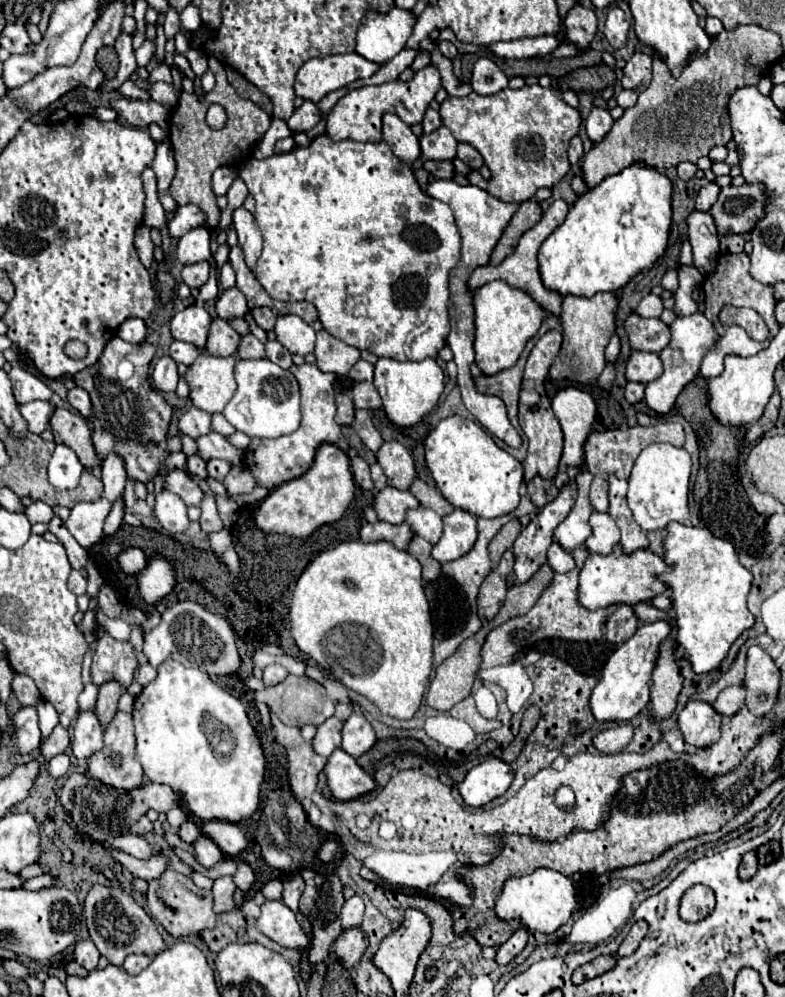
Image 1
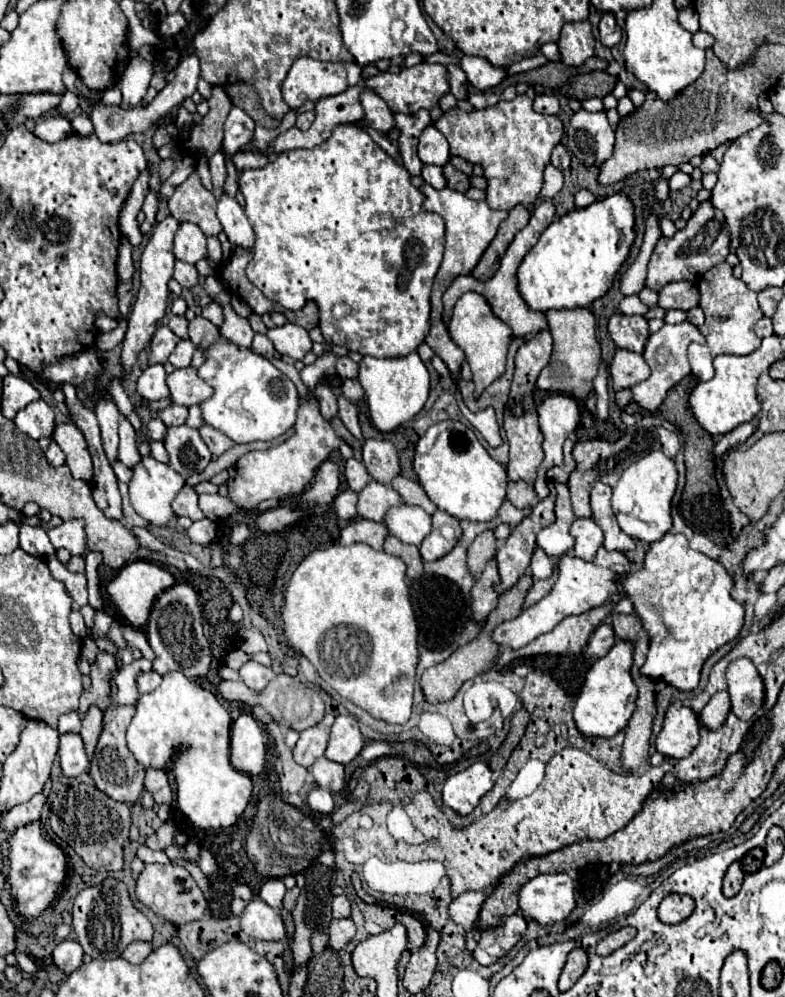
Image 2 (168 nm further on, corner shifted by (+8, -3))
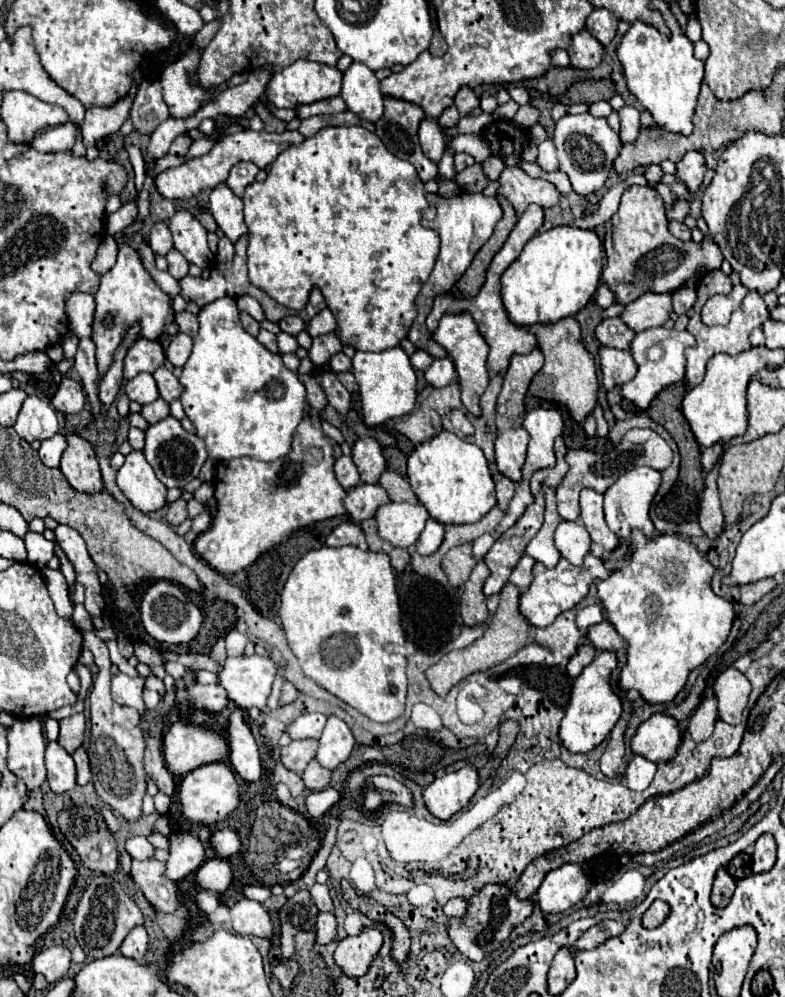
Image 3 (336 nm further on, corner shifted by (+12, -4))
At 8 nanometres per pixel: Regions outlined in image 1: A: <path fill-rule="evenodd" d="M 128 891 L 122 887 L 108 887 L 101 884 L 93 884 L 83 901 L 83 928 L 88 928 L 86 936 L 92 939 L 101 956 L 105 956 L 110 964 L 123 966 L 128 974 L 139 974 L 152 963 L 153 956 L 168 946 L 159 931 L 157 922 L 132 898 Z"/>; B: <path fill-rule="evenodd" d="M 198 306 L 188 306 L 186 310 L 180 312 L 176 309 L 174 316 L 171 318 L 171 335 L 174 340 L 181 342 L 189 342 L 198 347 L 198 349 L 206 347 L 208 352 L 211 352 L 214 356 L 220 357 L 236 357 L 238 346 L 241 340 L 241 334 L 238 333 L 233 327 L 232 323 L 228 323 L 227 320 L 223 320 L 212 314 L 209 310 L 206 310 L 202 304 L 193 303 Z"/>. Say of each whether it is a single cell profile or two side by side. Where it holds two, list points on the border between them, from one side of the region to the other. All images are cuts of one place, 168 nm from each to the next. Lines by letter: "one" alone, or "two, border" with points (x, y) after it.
A: two, border (152, 957), (146, 953), (130, 953), (125, 958), (123, 965)
B: two, border (213, 315), (207, 326), (205, 346)

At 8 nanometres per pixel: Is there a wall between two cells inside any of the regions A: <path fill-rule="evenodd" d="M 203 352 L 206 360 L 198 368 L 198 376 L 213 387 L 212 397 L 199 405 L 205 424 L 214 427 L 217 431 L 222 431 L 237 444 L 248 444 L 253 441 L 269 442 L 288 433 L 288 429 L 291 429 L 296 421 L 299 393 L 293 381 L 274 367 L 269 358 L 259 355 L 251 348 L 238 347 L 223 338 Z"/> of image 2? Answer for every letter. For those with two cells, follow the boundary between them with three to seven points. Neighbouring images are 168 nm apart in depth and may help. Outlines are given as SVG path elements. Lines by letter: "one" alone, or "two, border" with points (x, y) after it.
A: one

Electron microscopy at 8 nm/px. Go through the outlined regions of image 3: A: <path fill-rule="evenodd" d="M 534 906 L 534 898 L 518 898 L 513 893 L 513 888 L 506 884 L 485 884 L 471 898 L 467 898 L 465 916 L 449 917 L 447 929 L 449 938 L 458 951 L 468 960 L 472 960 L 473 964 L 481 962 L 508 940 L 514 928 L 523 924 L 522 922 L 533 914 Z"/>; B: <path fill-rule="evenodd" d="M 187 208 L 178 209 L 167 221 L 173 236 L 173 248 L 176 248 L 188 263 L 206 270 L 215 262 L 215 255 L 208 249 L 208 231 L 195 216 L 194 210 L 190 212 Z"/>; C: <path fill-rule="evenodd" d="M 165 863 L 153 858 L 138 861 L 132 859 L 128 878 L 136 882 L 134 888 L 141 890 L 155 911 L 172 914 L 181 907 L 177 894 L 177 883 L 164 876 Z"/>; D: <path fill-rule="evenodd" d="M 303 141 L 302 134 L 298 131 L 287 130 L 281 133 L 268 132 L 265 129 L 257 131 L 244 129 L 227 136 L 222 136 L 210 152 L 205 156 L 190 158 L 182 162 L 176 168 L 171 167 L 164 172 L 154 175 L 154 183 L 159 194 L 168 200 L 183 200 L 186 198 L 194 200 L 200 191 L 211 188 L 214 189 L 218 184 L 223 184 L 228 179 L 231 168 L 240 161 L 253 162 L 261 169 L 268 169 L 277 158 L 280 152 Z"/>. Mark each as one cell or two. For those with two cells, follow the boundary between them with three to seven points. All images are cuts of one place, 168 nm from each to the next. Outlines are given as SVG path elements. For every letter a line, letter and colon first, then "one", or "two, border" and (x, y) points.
A: one
B: one
C: one
D: one

